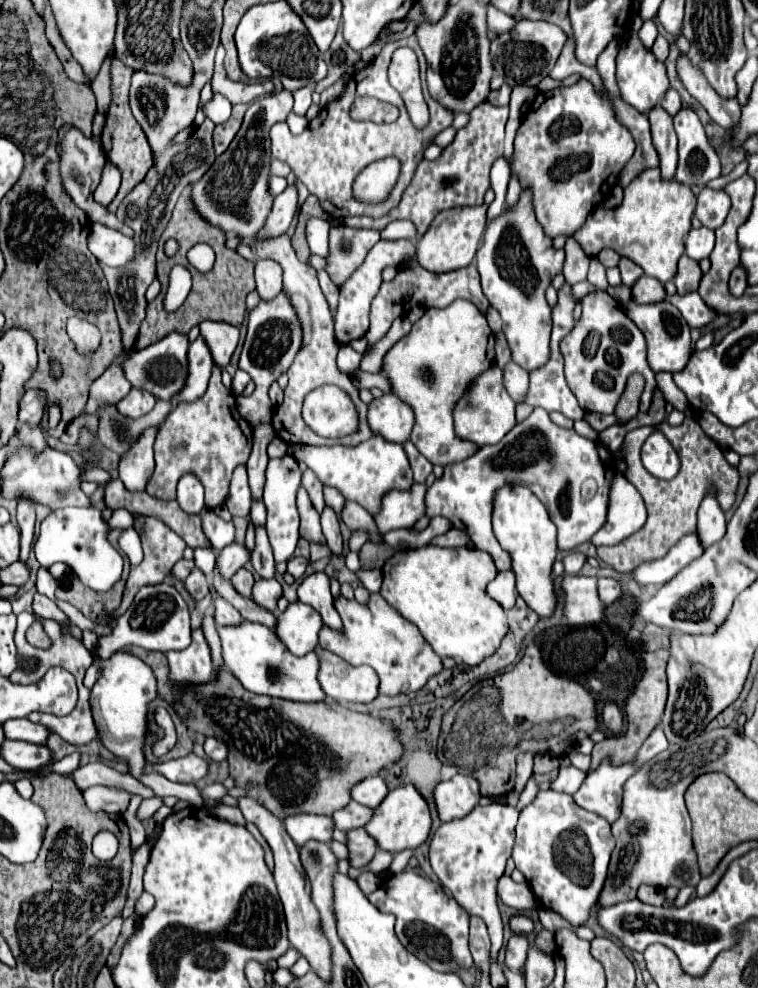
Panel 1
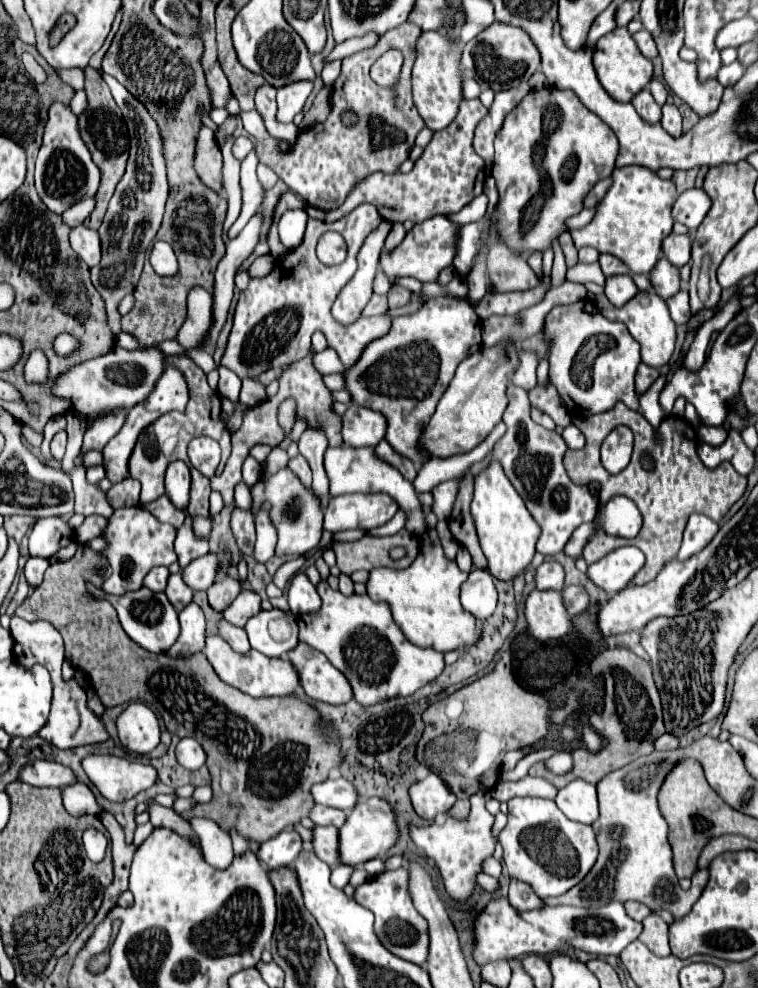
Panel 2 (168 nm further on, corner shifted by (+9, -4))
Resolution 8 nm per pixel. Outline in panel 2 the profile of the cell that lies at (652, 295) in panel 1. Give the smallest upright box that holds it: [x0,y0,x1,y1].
[604,274,638,306]

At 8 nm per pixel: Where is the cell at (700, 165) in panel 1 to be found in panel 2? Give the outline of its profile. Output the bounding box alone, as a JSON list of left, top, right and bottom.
[660,104,682,136]

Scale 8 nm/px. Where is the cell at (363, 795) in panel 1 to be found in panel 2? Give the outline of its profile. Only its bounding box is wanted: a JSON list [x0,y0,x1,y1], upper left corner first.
[310,778,358,812]

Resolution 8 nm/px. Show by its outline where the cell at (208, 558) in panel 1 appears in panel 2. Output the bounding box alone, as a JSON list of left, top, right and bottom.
[176,516,208,568]

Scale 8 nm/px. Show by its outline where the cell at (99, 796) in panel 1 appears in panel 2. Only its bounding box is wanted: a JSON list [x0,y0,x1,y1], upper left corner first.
[60,782,102,816]

